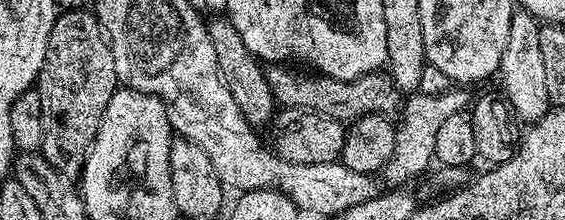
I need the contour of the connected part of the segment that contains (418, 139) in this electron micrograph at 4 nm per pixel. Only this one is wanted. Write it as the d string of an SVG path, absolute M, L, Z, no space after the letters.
M449 89L446 93L437 95L422 95L412 93L403 100L399 108L400 123L395 124L396 136L394 137L394 153L390 161L383 169L382 179L388 185L402 185L406 179L422 172L426 167L434 163L434 140L438 137L438 128L453 113L465 110L469 106L470 98L464 89Z

